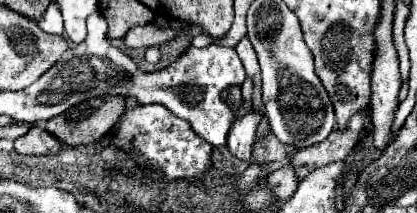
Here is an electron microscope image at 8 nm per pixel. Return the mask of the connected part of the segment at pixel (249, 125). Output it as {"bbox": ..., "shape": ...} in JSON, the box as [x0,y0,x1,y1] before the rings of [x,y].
{"bbox":[228,112,262,160],"shape":[[[250,112],[244,118],[236,120],[236,124],[232,126],[232,132],[228,134],[228,150],[234,156],[248,156],[248,160],[250,160],[260,120],[262,120],[260,112],[258,114]]]}

